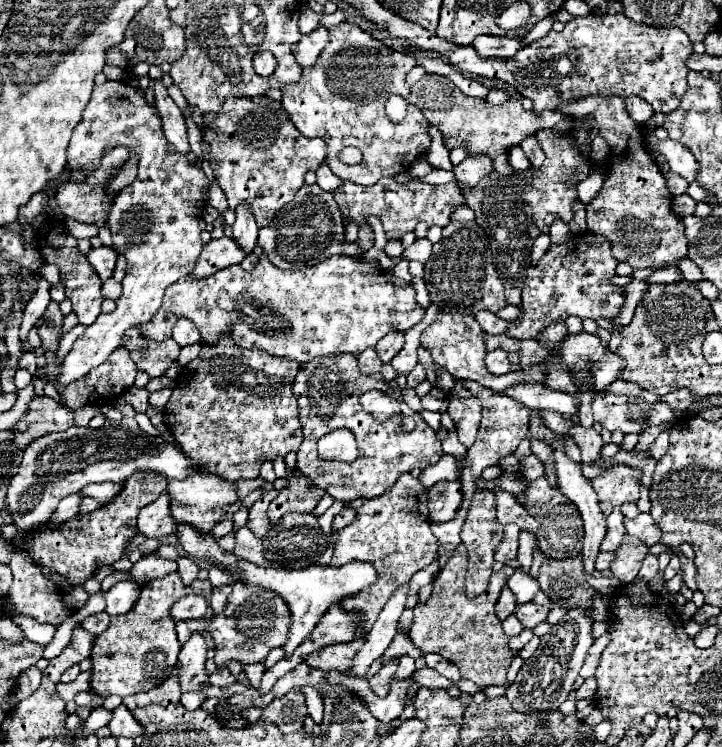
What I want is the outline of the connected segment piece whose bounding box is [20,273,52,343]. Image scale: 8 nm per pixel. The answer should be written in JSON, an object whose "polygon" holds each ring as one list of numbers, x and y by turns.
{"polygon":[[36,273,36,277,38,277,38,289,36,289,32,301,28,303,28,307,24,311,22,325,20,325,20,339,22,339,22,343,26,341,28,331,38,323,38,319,44,315,44,311,46,311,46,307,50,303,50,287,52,287,50,281,46,281,40,273]]}

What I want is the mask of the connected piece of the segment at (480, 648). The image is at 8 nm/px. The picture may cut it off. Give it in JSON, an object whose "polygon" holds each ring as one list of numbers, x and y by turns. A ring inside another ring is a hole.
{"polygon":[[460,545,444,569,434,581,434,591,426,603,414,607,414,623,410,627,410,637,416,647,424,653,438,653,460,669,464,679,474,681,480,689,490,685,504,685,506,671,514,659,514,653,508,649,508,637,502,629,500,619,496,617,496,601,504,581,496,583,494,595,484,593,484,597,464,595,464,569,468,565,468,551]]}

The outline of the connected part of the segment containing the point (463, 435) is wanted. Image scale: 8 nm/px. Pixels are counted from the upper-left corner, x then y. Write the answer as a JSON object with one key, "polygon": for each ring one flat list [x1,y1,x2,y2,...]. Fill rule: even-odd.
{"polygon":[[458,379,452,393,448,395,448,415,456,423,456,433,460,443,468,449,474,439,480,425,480,399,474,397]]}

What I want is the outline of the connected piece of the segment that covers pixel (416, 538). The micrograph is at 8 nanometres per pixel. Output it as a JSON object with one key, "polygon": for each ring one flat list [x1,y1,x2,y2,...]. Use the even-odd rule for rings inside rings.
{"polygon":[[410,473,398,477,398,481,388,489,388,493,366,499,364,505,358,509,354,523,338,531,338,541,334,545,334,555,330,565,344,565,354,559,370,561,378,571,378,581,358,593,356,597,348,597,342,601,342,607,348,611,362,611,364,613,364,629,370,631,374,621,378,619,382,607,390,599,390,595,410,577,432,563,434,553,438,551,438,541,430,531,428,521,428,493,422,489,420,481]]}

